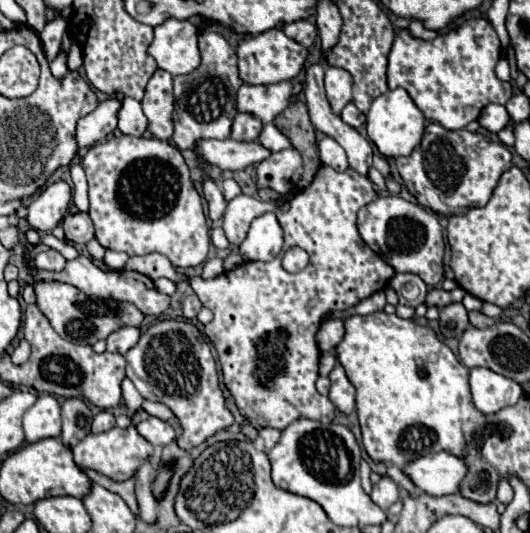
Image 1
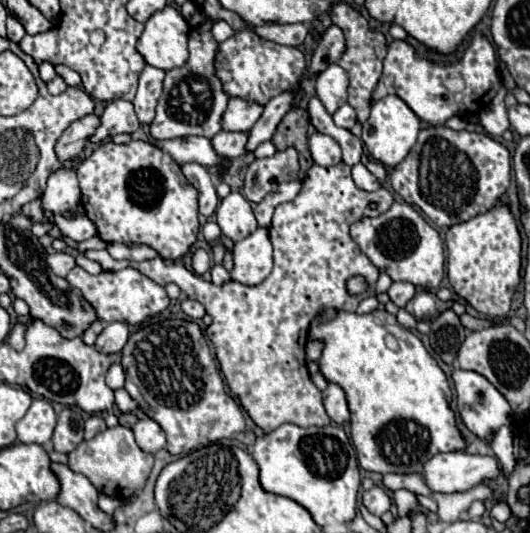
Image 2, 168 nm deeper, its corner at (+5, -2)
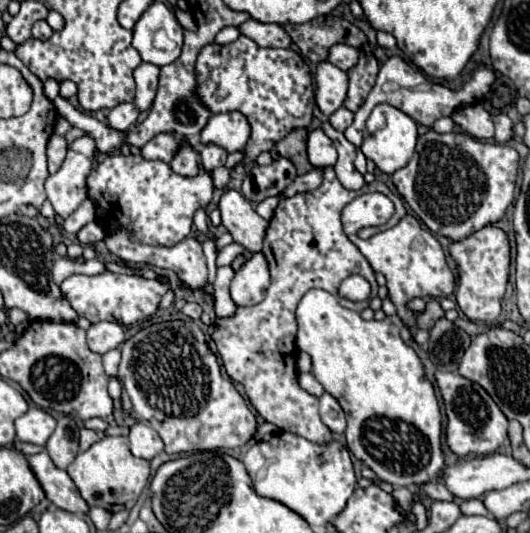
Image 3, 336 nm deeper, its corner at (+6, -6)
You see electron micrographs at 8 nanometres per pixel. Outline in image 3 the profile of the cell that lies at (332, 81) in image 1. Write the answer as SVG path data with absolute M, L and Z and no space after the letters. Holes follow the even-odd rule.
M328 61L318 63L316 69L316 105L320 111L330 117L336 109L342 107L348 91L346 71L334 67Z

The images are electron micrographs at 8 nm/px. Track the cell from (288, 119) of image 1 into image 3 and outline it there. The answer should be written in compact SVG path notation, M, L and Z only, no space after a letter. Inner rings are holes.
M294 129L290 131L284 139L280 139L274 149L270 149L270 155L276 159L276 157L286 157L294 163L294 167L298 169L298 175L304 175L308 171L312 171L314 167L310 165L308 161L308 155L306 155L306 129Z

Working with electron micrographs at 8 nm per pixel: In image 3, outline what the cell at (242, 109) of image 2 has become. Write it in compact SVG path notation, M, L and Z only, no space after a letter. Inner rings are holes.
M228 111L210 117L210 123L202 129L200 141L220 145L226 151L238 151L246 147L250 131L250 123L240 111Z

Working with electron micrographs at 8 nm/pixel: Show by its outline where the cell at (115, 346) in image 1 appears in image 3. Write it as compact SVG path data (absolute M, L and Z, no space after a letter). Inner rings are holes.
M100 321L88 329L88 347L94 353L108 353L110 349L118 349L126 341L124 329L120 323Z

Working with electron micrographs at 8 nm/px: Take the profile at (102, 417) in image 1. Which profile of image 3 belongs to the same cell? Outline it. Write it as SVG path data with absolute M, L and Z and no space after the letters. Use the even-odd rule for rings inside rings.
M82 427L82 429L80 429L80 449L82 449L82 451L86 451L92 443L100 441L102 437L104 437L104 433L98 433L98 431L92 431L92 429Z

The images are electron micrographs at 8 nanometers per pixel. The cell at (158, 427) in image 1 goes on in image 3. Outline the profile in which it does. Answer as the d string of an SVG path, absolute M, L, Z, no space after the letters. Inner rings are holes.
M136 423L136 425L130 427L130 451L136 457L142 457L142 459L150 461L162 449L164 449L164 443L152 427L148 427L144 423Z

